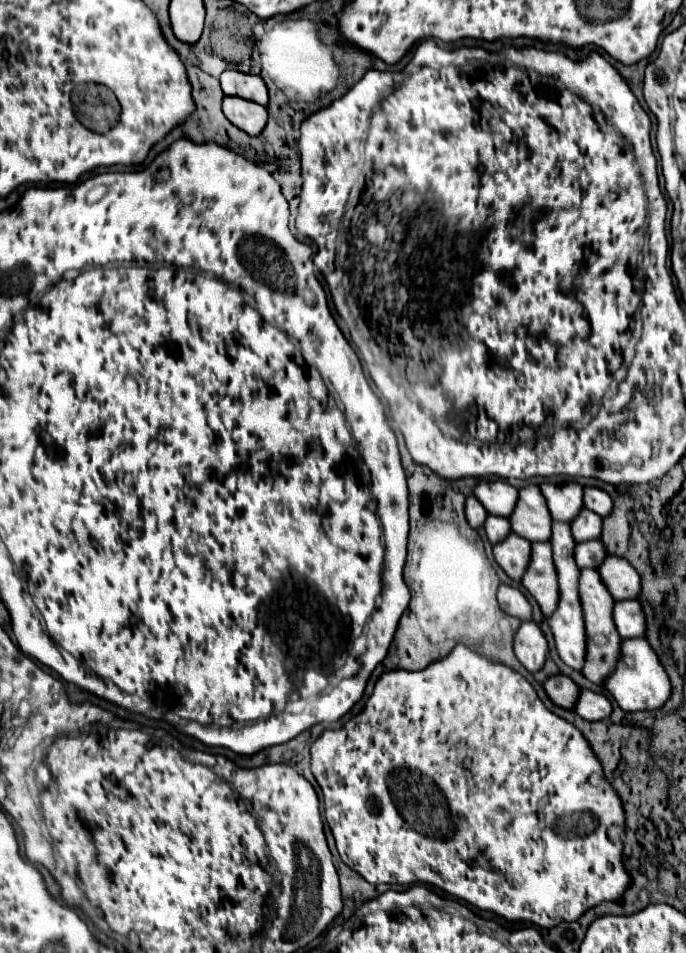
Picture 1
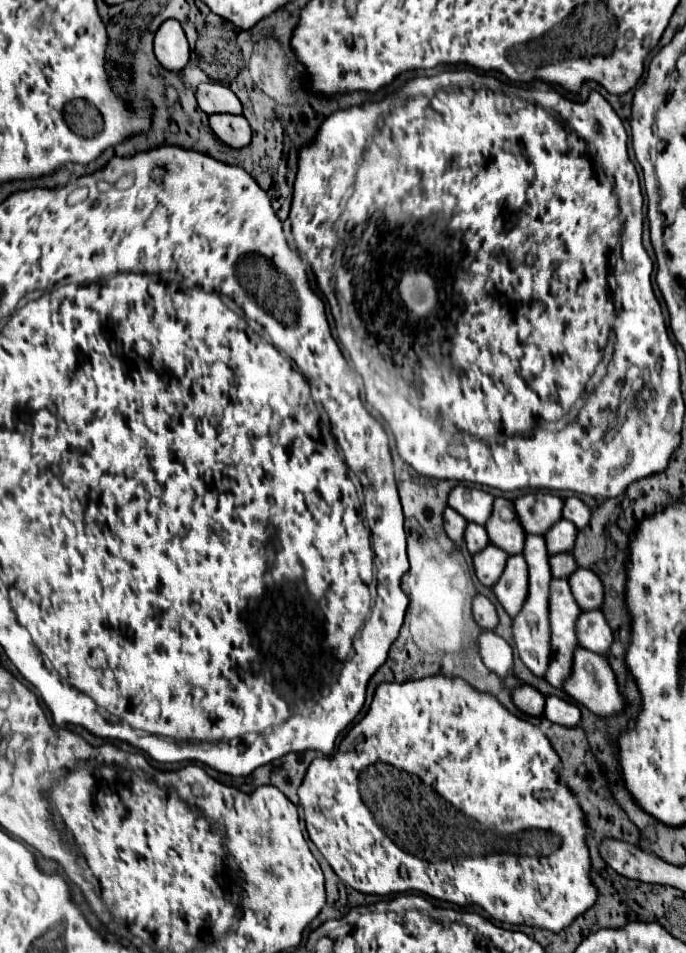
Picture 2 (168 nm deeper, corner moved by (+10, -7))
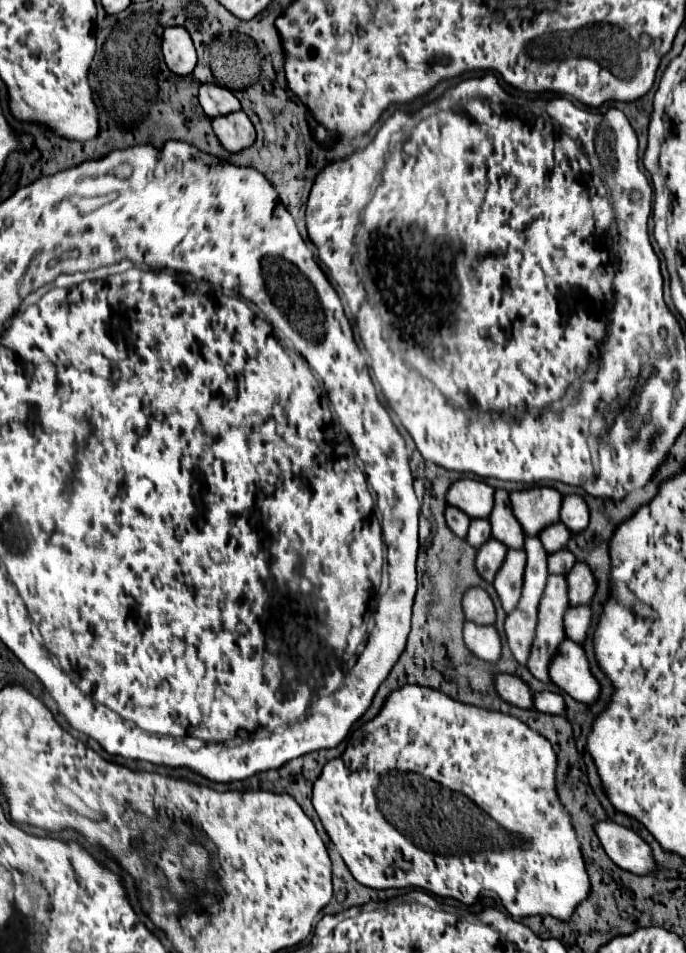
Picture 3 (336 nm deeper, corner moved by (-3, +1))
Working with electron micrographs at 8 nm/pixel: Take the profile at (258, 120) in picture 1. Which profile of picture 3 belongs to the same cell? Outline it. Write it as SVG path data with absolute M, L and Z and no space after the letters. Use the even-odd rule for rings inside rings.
M236 111L236 113L220 115L212 119L212 129L218 135L218 141L222 143L222 147L226 147L226 151L230 153L238 153L250 147L256 139L254 125L250 123L244 111Z

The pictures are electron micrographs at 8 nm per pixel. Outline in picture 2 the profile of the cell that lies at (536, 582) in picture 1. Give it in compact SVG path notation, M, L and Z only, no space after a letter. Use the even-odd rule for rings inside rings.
M511 555L507 559L507 567L501 575L501 579L495 583L493 591L499 599L499 603L507 609L507 613L513 617L521 607L525 605L525 595L529 595L529 573L525 567L523 555Z

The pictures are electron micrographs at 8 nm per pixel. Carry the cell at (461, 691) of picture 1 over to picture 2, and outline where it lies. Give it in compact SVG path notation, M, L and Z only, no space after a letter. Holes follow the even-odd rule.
M437 673L433 677L409 683L381 683L375 689L373 703L367 715L357 725L353 725L351 733L345 737L343 751L335 753L333 757L313 759L299 787L299 799L305 811L305 823L311 841L339 875L339 879L355 891L373 895L419 891L433 899L455 903L459 907L481 907L489 913L491 919L499 923L533 925L559 933L569 927L577 915L591 909L597 901L597 887L589 879L591 855L587 847L587 815L585 811L581 811L581 805L577 803L573 791L559 779L559 775L561 759L537 725L513 715L493 693L477 691L463 677L449 677L445 673ZM471 799L485 799L483 815L473 815Z

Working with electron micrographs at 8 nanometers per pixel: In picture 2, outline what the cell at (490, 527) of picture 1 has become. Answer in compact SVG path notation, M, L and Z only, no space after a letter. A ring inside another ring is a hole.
M469 523L465 529L465 541L467 541L467 549L471 555L485 549L485 545L489 545L489 537L485 535L485 527L481 527L477 523Z

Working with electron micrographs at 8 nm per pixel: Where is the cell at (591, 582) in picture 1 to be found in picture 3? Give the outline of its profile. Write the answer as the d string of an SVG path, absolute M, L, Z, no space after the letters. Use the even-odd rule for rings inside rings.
M550 575L546 581L544 595L538 605L538 627L534 635L534 647L530 651L530 663L526 663L532 677L548 683L548 663L556 653L558 645L566 639L562 627L562 615L568 609L566 577Z

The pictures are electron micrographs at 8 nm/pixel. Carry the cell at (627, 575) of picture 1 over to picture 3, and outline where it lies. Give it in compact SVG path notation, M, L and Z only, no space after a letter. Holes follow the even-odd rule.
M574 563L574 567L566 575L566 583L568 583L570 605L574 607L588 605L592 601L596 591L596 581L590 567L586 567L586 563Z

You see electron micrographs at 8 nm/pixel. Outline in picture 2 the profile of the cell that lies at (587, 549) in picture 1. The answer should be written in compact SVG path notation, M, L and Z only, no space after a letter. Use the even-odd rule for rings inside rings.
M573 553L551 555L549 565L551 565L553 577L569 577L577 569L577 563L573 563Z

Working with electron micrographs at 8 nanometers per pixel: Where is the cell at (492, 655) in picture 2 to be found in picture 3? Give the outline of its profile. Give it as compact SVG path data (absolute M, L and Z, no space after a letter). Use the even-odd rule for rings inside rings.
M464 623L464 643L472 655L478 655L486 663L500 659L500 635L492 625Z

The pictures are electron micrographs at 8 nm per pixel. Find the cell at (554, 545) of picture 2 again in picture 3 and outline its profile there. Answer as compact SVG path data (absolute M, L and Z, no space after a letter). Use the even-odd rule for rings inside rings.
M554 523L554 525L546 527L546 531L540 531L538 537L540 537L546 553L554 553L554 551L560 551L566 547L566 543L570 539L570 531L562 523Z

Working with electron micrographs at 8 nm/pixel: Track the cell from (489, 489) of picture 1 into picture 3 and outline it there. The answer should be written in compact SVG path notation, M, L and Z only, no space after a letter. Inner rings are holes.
M458 479L448 489L446 503L464 511L470 519L484 519L484 517L490 517L490 509L494 507L494 489L482 481L476 481L476 479Z

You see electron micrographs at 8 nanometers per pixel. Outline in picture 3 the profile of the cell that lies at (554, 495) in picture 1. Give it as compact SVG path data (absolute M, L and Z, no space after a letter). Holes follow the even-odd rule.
M534 487L510 493L512 513L526 535L538 535L550 523L560 519L562 495L550 487Z

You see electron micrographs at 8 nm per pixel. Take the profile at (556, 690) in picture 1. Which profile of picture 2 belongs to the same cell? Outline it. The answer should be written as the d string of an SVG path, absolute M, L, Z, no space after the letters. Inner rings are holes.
M521 685L521 687L513 689L513 701L515 701L515 705L521 711L529 713L529 715L537 715L537 717L543 715L543 711L545 711L545 699L547 697L539 689L535 689L531 685Z

